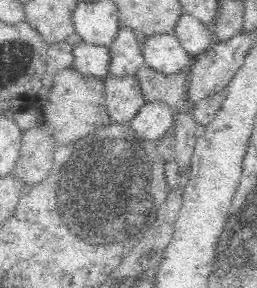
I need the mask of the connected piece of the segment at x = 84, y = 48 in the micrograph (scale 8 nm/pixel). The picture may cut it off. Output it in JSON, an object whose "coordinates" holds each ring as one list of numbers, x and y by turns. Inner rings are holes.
{"coordinates":[[86,41,74,44,74,60,72,67,87,76,109,76,108,49,104,46,93,45]]}

